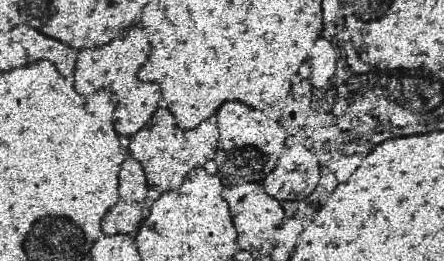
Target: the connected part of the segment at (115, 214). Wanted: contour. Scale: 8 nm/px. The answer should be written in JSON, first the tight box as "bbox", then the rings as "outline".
{"bbox":[101,203,139,233],"outline":[[[131,203],[115,205],[101,221],[103,233],[131,233],[139,223],[139,209]]]}

